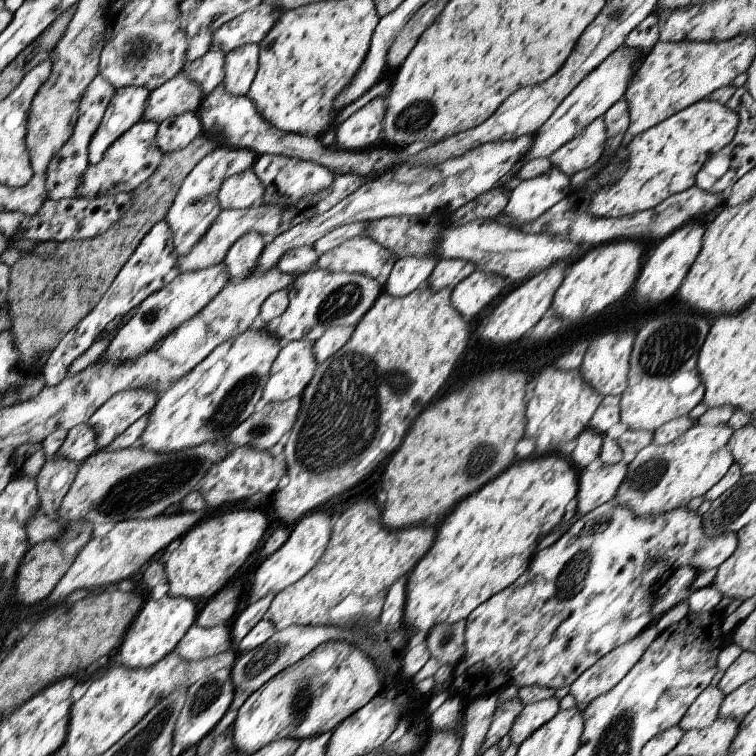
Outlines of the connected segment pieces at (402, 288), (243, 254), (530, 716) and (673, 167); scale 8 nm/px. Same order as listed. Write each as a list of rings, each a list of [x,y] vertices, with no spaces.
[[[403,256],[395,260],[387,278],[383,292],[395,297],[403,297],[426,284],[439,260],[438,256]]]
[[[256,231],[243,234],[226,253],[224,262],[230,279],[240,280],[254,274],[260,254],[265,249],[262,235]]]
[[[556,697],[539,700],[527,704],[516,717],[510,729],[511,742],[522,744],[537,728],[554,718],[560,710],[559,700]]]
[[[702,99],[688,108],[673,114],[652,128],[635,136],[628,145],[629,155],[625,159],[625,173],[615,183],[609,183],[591,196],[588,210],[598,218],[616,218],[654,208],[663,200],[695,185],[696,175],[702,165],[719,150],[732,142],[737,133],[739,114],[721,102]]]

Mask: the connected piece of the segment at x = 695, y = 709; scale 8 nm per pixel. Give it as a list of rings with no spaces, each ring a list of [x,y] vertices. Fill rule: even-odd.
[[[708,685],[688,707],[678,726],[684,731],[710,726],[719,717],[725,695],[718,686]]]

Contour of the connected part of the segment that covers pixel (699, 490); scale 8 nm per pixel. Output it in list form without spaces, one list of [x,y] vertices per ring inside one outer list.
[[[726,423],[718,425],[696,424],[684,432],[675,441],[667,445],[652,445],[647,451],[636,454],[628,465],[627,475],[616,493],[614,502],[624,505],[639,517],[656,516],[680,507],[689,507],[689,502],[696,497],[703,497],[728,472],[734,462],[727,444],[733,430]]]

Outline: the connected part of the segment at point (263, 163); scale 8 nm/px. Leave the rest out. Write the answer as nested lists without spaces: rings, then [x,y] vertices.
[[[270,153],[258,156],[252,170],[265,186],[263,204],[284,204],[286,206],[296,205],[307,195],[329,189],[335,177],[329,168],[318,163]]]

